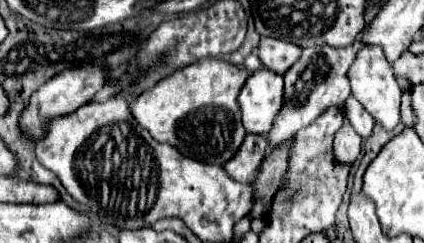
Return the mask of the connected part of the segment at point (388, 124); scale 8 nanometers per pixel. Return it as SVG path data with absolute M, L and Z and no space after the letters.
M365 46L357 52L355 62L349 68L349 82L353 96L365 106L365 110L379 122L385 130L393 130L401 122L399 104L401 104L401 90L393 76L391 64L385 60L385 54L377 46Z

